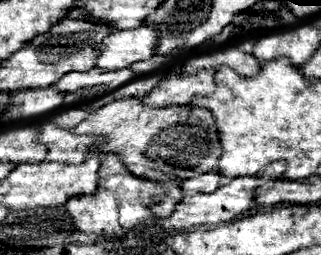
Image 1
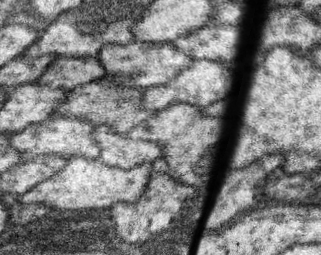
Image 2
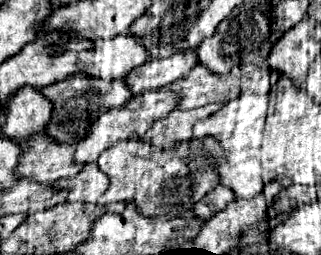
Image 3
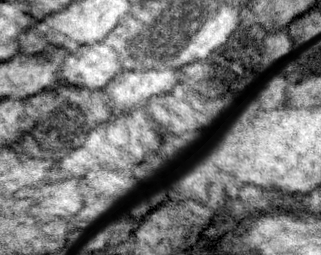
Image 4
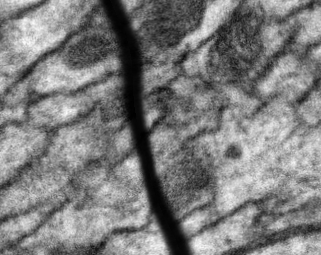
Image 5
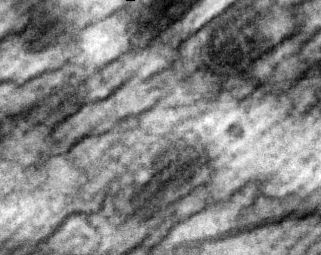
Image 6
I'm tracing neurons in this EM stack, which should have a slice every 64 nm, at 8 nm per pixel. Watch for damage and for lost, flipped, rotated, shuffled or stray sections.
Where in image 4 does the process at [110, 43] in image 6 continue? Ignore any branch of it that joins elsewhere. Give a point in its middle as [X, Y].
[91, 66]

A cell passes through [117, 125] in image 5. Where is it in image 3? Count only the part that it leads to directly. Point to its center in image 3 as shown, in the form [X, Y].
[78, 100]

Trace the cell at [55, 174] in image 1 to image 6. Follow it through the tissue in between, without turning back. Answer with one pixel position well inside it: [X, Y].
[29, 215]

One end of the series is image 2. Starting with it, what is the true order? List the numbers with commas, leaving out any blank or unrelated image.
2, 1, 5, 6, 3, 4

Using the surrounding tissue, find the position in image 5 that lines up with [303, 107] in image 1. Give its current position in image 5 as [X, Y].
[303, 137]

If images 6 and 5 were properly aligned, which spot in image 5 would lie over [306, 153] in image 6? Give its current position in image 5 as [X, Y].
[304, 173]

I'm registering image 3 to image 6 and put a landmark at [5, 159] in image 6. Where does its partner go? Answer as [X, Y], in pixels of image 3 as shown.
[42, 172]

